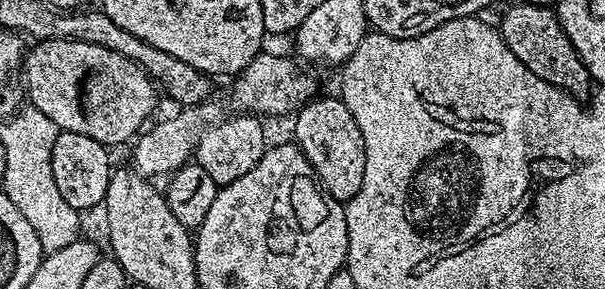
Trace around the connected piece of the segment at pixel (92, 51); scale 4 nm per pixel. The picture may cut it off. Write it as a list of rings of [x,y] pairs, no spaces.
[[[42,38],[30,45],[23,59],[23,81],[28,101],[43,112],[43,116],[55,120],[58,131],[91,136],[91,140],[101,142],[107,148],[114,148],[120,142],[128,143],[142,133],[157,106],[159,95],[157,83],[143,72],[143,68],[139,68],[139,64],[127,60],[127,56],[119,56],[119,52],[111,52],[111,48],[87,44],[74,38]]]

